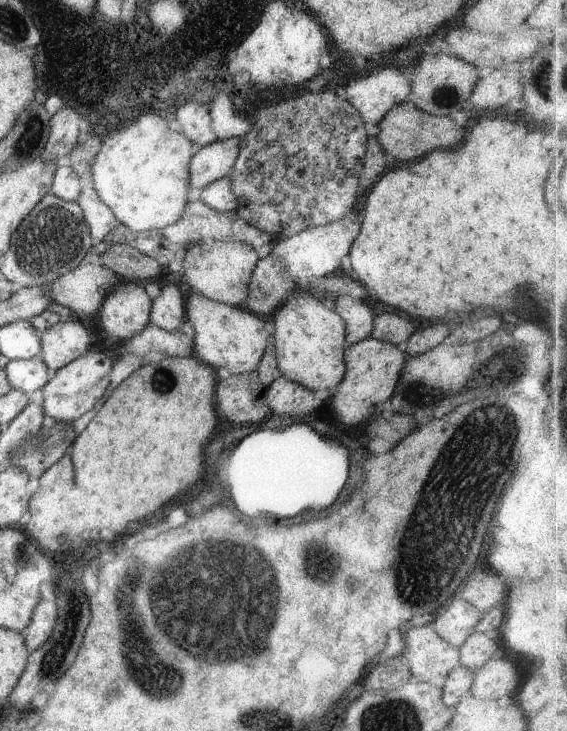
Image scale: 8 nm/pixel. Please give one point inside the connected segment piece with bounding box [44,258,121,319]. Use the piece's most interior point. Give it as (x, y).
(83, 290)

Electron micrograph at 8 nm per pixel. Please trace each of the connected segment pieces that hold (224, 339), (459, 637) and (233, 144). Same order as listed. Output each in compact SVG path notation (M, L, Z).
M190 292L186 300L185 319L194 328L194 356L214 369L228 368L232 375L252 372L258 366L264 351L271 344L270 327L262 318L248 309L224 304L196 292Z
M459 592L455 593L455 596L446 604L446 608L442 608L442 610L444 610L444 614L440 614L436 620L432 620L433 628L440 635L440 638L456 647L461 647L466 639L476 632L476 624L483 617L482 612L470 602L462 599Z
M240 137L217 140L192 156L188 166L190 201L198 201L204 188L232 172L240 154L240 144Z

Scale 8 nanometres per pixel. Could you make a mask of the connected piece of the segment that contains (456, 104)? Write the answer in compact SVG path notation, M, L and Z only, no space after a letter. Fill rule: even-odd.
M443 51L436 55L424 53L414 66L412 78L412 94L409 100L416 108L439 117L451 117L456 114L466 100L470 100L480 75L475 66L464 62L462 58L454 57Z

